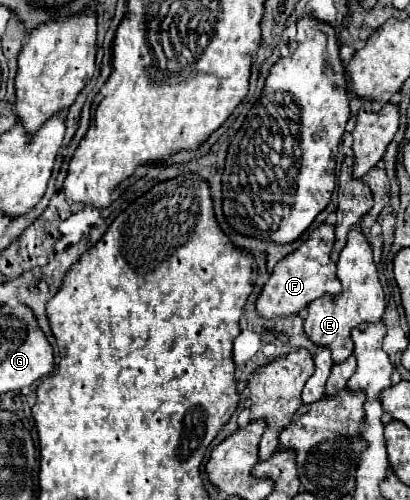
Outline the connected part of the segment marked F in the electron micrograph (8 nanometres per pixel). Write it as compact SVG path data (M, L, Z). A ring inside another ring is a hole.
M320 224L310 238L290 256L280 260L270 274L266 286L262 288L258 300L256 300L256 310L262 318L274 320L274 318L288 318L294 314L300 314L312 300L330 294L338 296L340 294L340 284L336 278L336 264L330 260L330 252L334 246L334 228L330 224Z

